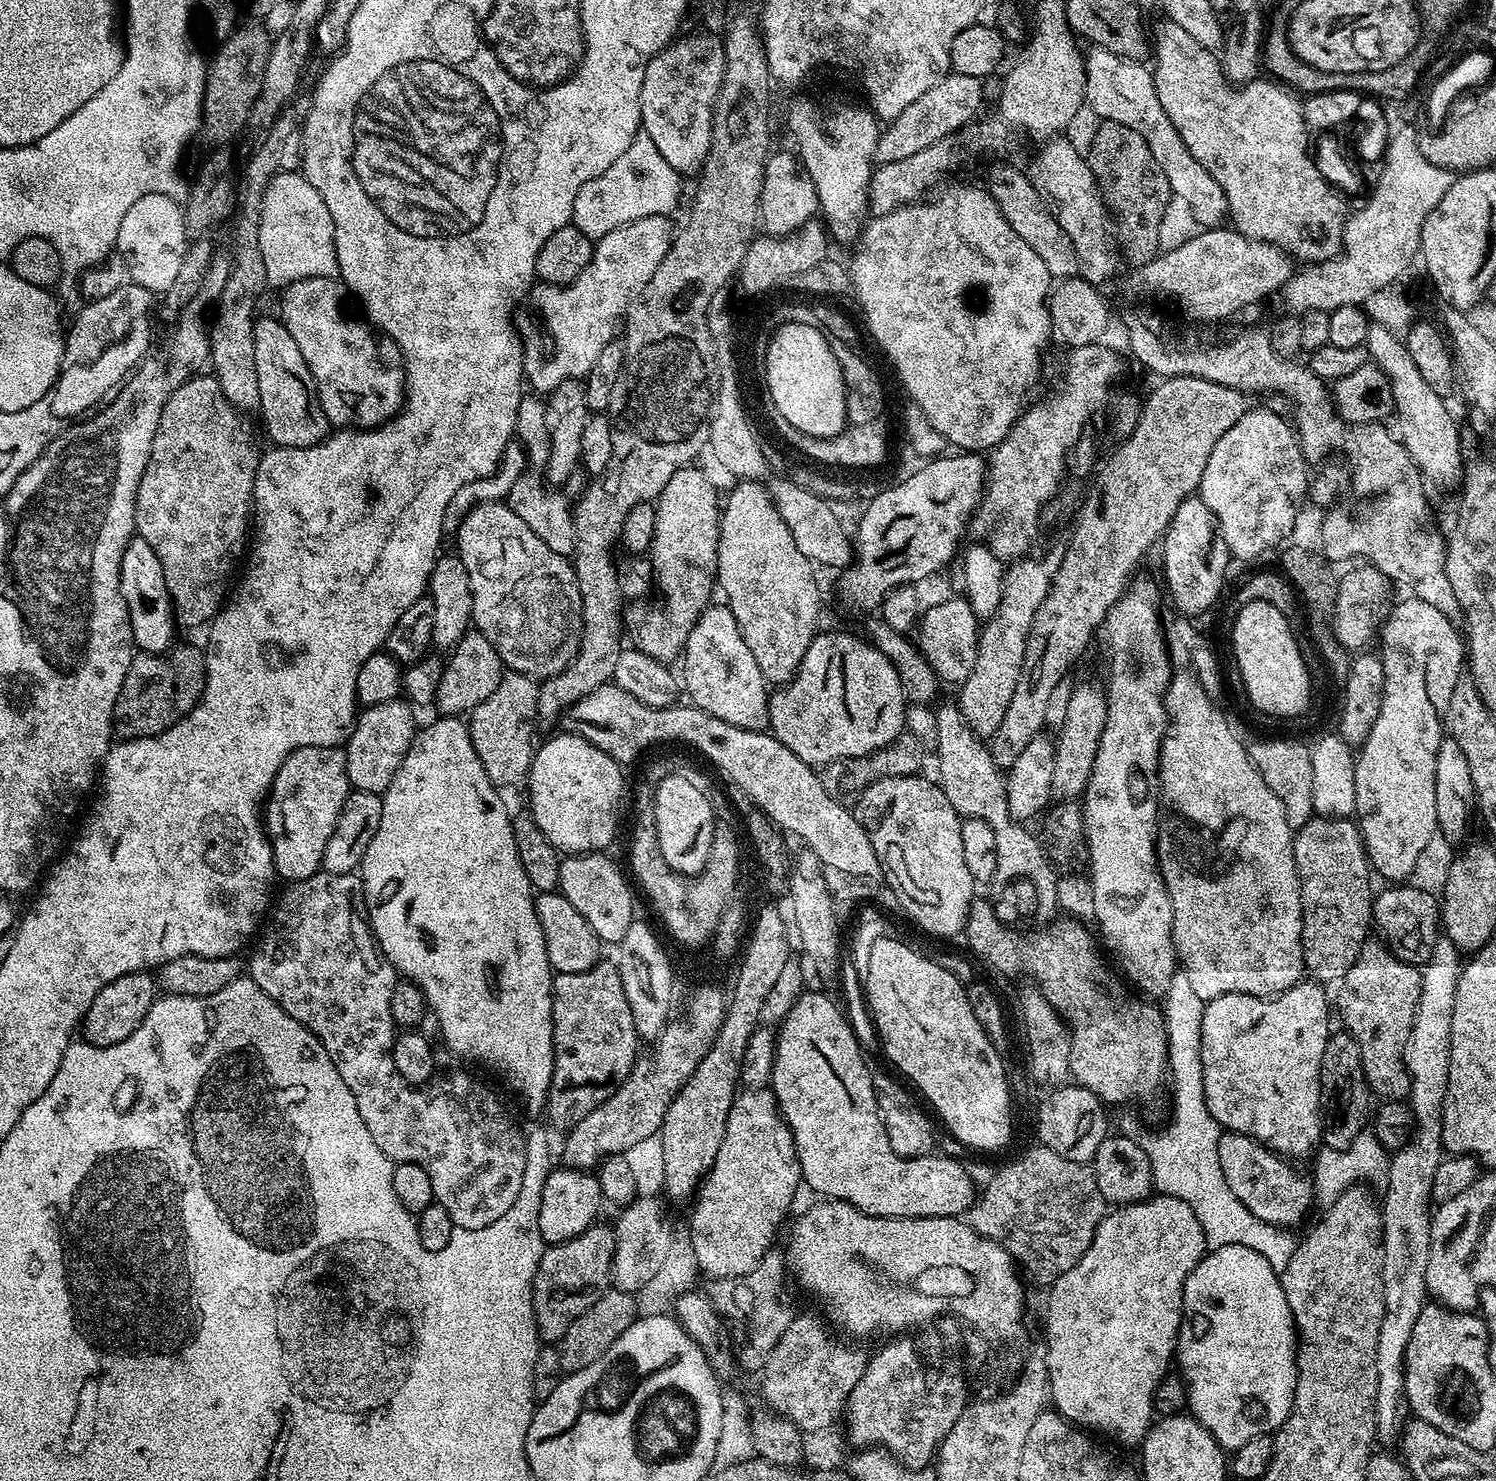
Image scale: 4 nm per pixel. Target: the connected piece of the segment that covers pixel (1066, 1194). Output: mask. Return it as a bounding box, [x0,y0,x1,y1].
[966,1147,1110,1286]

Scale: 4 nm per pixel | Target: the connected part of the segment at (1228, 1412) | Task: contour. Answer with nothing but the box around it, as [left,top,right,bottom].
[1175,1244,1298,1450]

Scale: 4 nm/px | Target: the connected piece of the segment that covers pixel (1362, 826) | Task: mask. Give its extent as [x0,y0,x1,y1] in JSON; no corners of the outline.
[1354,598,1466,882]

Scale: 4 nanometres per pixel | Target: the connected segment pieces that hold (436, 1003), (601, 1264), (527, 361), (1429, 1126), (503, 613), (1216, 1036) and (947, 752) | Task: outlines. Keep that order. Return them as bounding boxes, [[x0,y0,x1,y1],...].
[[358,716,554,1108],[532,1222,616,1342],[524,215,674,394],[1376,938,1462,1441],[454,502,582,678],[1202,978,1330,1161],[934,703,1049,925]]

